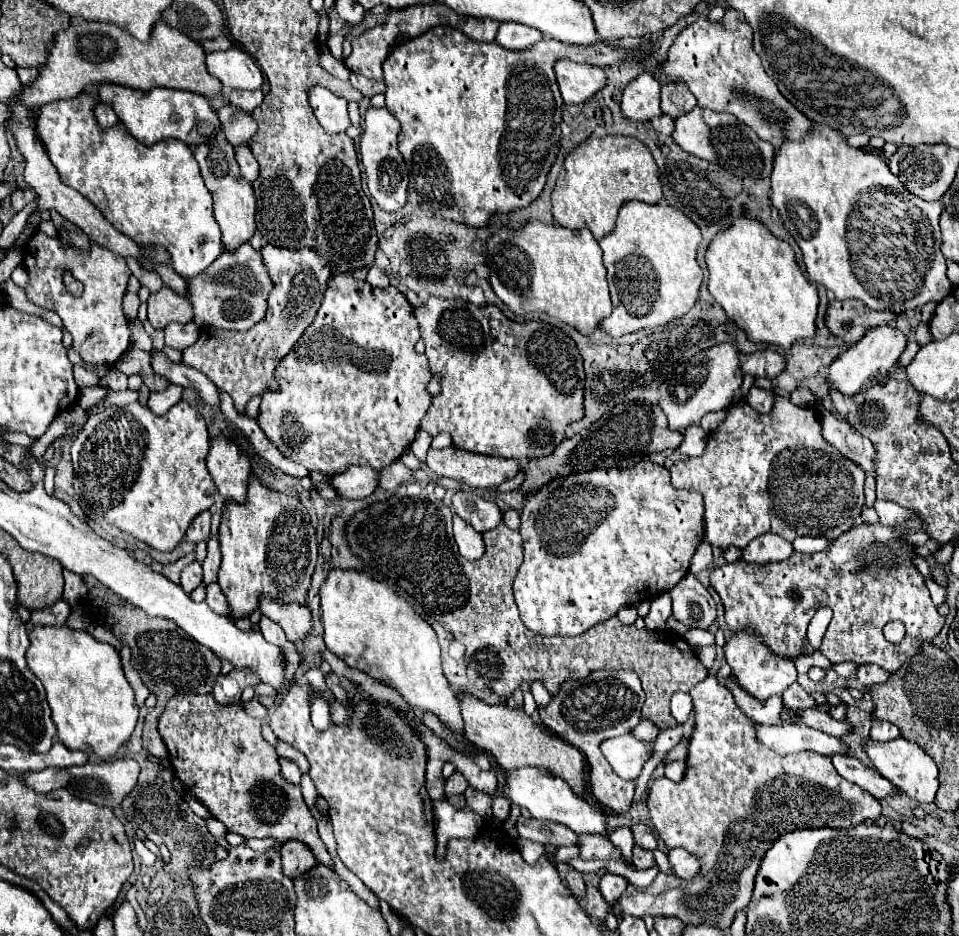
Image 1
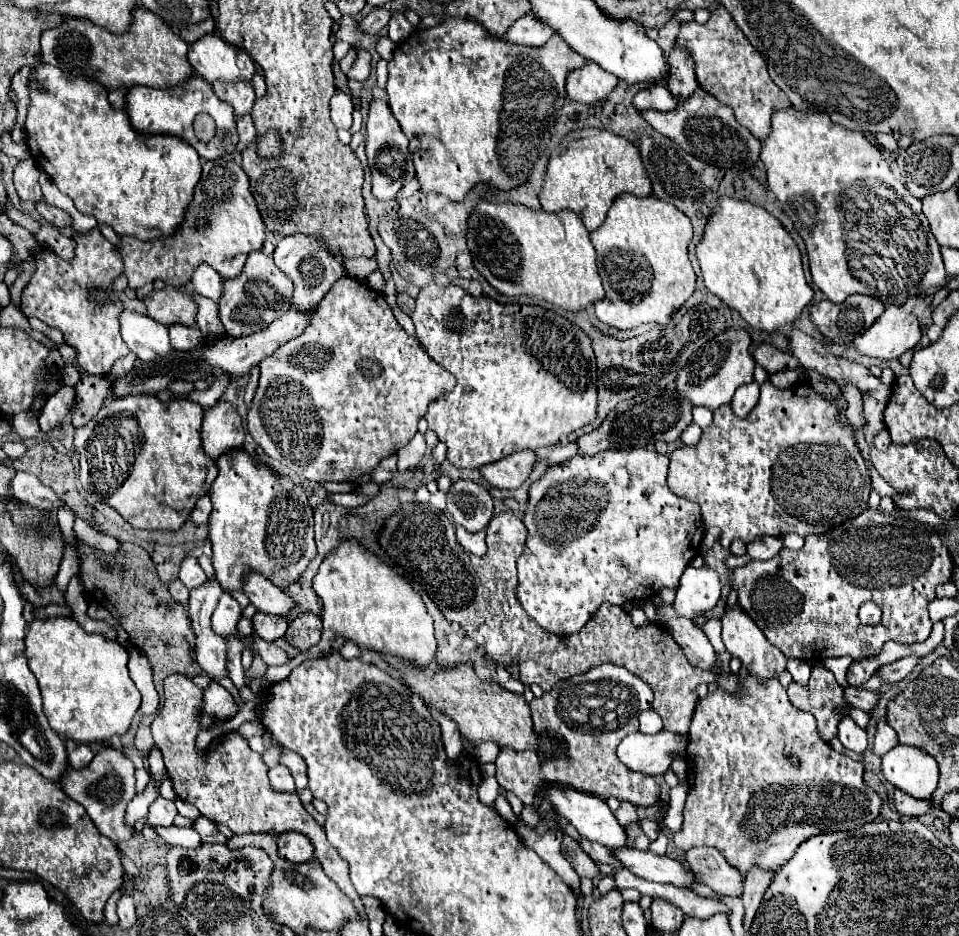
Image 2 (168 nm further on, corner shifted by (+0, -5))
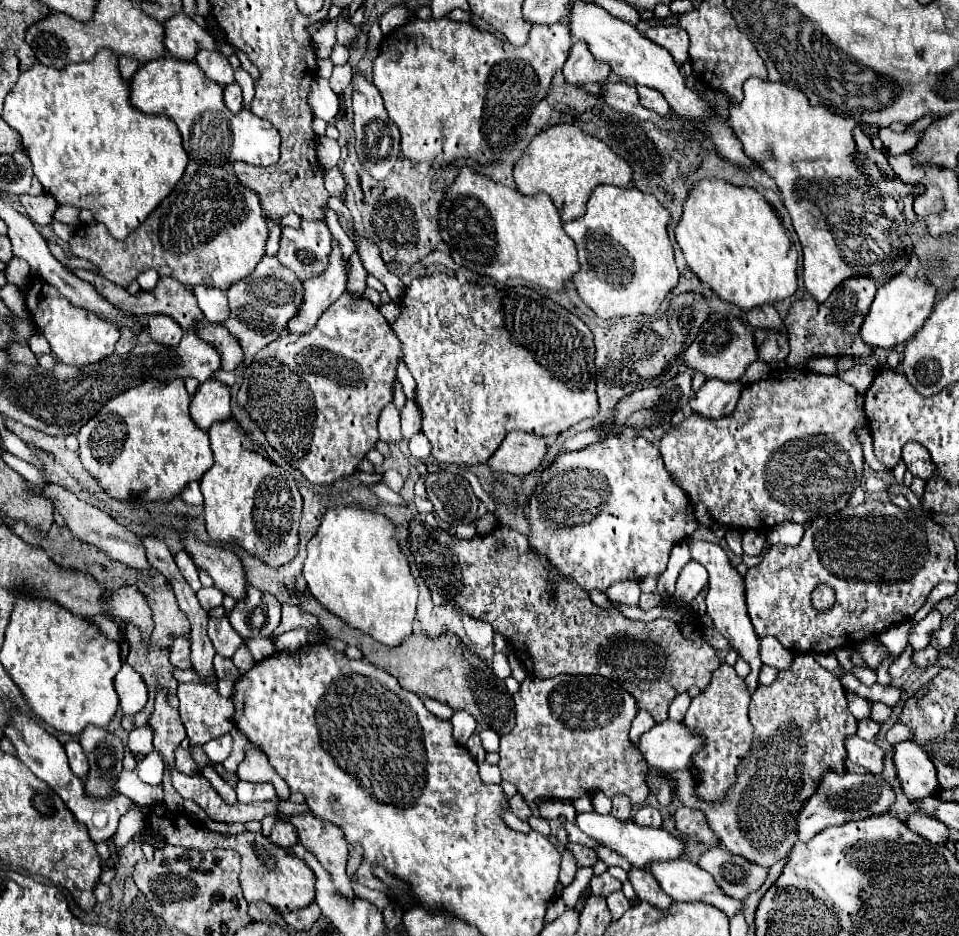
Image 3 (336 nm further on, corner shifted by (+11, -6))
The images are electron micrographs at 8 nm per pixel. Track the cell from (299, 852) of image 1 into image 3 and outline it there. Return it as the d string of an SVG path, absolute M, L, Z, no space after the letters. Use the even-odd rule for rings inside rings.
M275 821L269 839L279 847L291 847L291 845L295 845L295 841L299 841L297 829L287 821Z

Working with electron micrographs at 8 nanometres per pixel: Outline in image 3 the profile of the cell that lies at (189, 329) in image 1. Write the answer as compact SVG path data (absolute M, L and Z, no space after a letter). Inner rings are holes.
M151 315L147 317L147 331L153 341L161 345L179 345L183 337L183 329L167 315Z

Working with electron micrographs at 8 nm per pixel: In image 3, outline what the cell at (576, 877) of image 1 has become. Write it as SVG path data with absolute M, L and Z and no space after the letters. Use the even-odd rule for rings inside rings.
M567 843L565 847L567 847L569 851L573 851L579 867L591 867L591 865L597 863L597 853L595 853L595 849L583 847L583 845L577 845L577 843L571 843L571 845Z

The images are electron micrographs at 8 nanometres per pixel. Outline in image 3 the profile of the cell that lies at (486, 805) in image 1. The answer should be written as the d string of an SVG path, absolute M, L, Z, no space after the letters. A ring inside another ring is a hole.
M487 761L479 763L479 777L483 783L501 783L501 773L497 765L489 765Z

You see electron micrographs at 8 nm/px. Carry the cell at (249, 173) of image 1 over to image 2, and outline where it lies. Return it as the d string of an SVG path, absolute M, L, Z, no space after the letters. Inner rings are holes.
M242 116L238 120L238 136L240 136L240 144L236 146L236 152L240 154L256 138L256 130L254 130L254 124L252 124L250 116Z

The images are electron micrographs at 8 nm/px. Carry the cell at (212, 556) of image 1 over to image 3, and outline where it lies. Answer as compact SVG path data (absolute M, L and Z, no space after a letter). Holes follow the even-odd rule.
M177 637L171 653L169 653L169 661L173 663L173 667L177 669L191 669L191 661L189 661L189 647L191 643L185 637Z

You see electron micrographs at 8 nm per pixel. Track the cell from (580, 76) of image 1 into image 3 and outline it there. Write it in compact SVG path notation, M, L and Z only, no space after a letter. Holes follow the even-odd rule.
M581 41L573 43L569 59L563 65L563 75L565 75L567 83L571 83L571 85L599 83L599 81L607 81L609 73L611 73L611 67L607 63L595 61L591 57L591 51L587 49L587 45L583 45Z

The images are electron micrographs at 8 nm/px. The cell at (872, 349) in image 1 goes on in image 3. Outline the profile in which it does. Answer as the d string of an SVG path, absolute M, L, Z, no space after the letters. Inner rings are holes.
M903 271L891 275L877 289L869 315L865 317L865 323L861 327L863 341L869 343L871 347L881 347L881 349L893 349L899 343L907 343L919 331L919 327L923 327L925 319L931 315L935 305L935 295L937 295L937 289L935 285L931 285L927 277L907 275Z

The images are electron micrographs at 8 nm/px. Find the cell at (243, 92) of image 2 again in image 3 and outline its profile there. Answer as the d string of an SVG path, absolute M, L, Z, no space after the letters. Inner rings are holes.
M199 49L199 51L201 53L195 55L195 61L207 73L207 77L217 81L219 85L233 83L233 67L221 51L219 53L209 53L207 49Z

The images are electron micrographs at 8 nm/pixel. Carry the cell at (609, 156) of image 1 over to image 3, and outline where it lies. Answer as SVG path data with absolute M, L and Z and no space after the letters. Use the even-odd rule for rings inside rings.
M559 123L543 129L539 135L531 139L531 143L523 149L521 157L513 165L513 177L517 189L523 195L547 193L557 207L563 221L577 219L585 213L587 197L597 185L617 185L627 187L631 183L631 167L625 159L621 159L611 147L607 147L601 139L587 135L577 125Z

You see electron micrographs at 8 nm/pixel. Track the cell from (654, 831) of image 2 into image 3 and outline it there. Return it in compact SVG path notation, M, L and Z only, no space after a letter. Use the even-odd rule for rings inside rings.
M649 805L639 807L633 819L641 827L661 827L661 815L659 815L659 811L655 807L649 807Z

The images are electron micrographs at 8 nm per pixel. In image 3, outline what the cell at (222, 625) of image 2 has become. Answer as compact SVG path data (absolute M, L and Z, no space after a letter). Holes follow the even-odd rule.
M201 587L199 593L197 593L197 599L199 599L199 605L205 611L211 611L211 609L215 609L215 607L221 605L223 591L219 591L217 587Z

